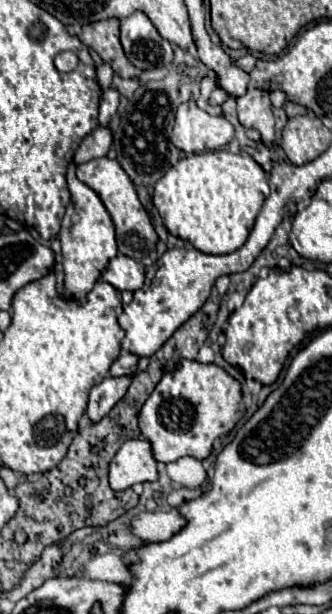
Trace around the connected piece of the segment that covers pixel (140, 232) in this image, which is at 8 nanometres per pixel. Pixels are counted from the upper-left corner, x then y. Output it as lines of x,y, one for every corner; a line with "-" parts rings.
102,156
102,158
96,158
96,160
90,160
86,164
80,164
78,170
76,170
76,176
80,182
88,184
98,196
100,200
104,202
106,210
110,212
112,216
112,222
116,226
116,240
118,240
118,252
122,254
128,254
130,258
144,258
148,256
154,248
156,248
156,242
158,242
158,236
152,228
152,222
148,218
148,212
144,210
144,206
140,204
138,200
138,194
134,190
134,184
132,180
128,178
128,174
122,170
122,166
108,158
108,156

